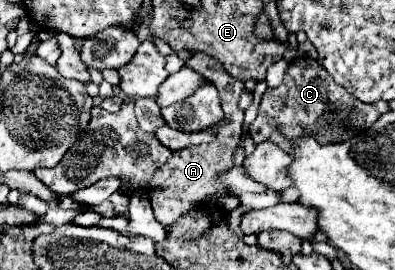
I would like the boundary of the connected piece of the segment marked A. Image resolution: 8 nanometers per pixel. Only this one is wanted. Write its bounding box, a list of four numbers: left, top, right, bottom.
[149,53,245,227]

